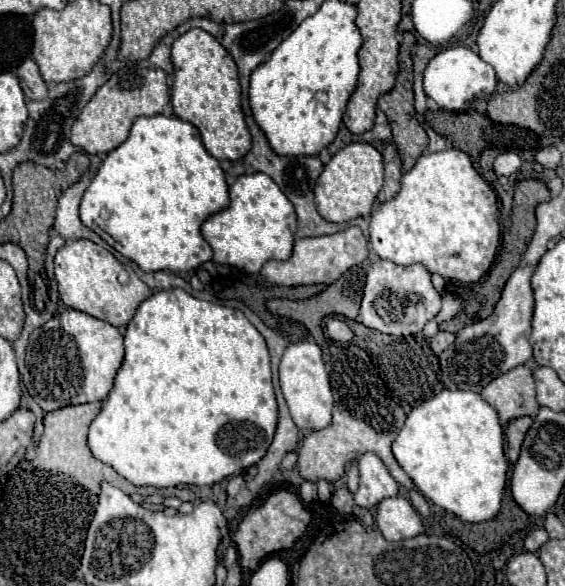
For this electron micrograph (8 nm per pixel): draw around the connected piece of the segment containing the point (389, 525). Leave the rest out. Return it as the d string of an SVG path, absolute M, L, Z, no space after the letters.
M402 496L384 498L376 506L376 524L382 536L390 542L414 538L424 532L422 518L412 508L412 504Z

